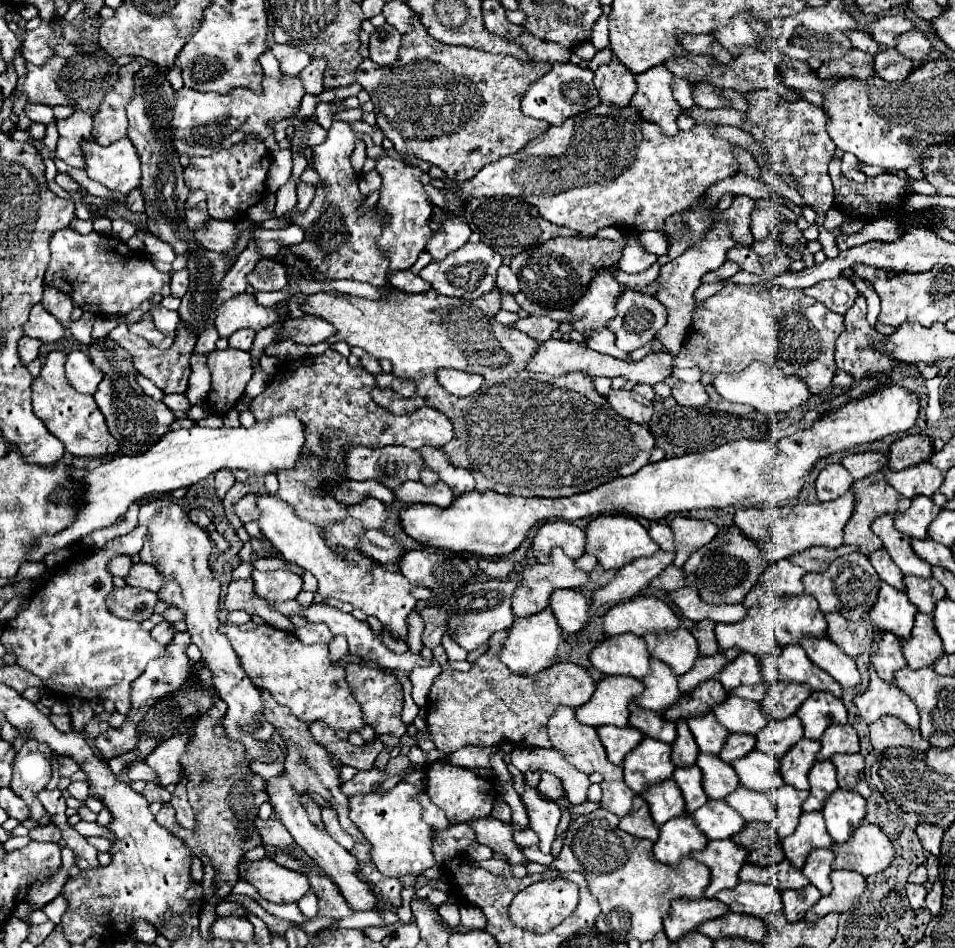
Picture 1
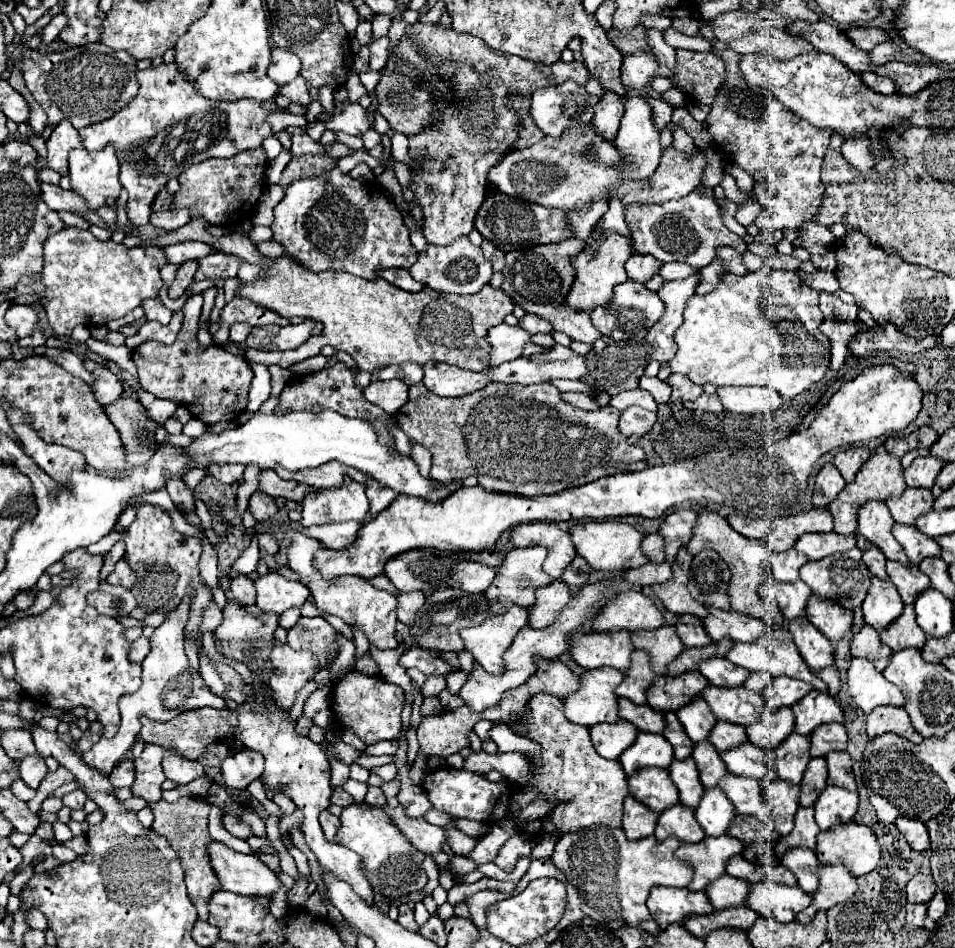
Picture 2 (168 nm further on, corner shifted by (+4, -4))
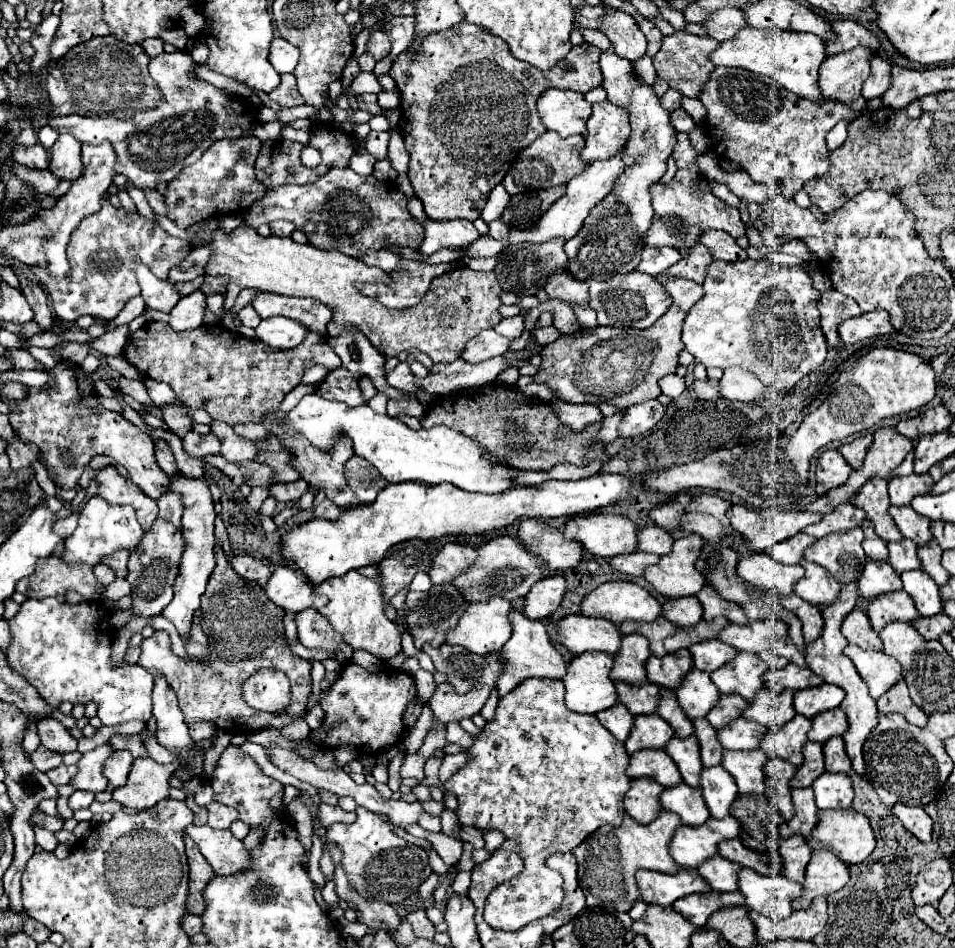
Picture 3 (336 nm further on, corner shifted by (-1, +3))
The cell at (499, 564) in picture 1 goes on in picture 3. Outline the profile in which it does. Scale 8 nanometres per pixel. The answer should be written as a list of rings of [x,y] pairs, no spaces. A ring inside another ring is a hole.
[[[445,543],[429,569],[429,577],[433,585],[441,585],[441,583],[449,583],[453,577],[457,577],[461,571],[465,571],[469,565],[473,565],[477,559],[477,551],[469,545],[463,543]]]

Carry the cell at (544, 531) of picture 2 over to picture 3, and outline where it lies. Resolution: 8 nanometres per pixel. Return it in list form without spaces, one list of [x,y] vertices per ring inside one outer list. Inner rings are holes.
[[[523,519],[517,537],[523,545],[539,553],[539,559],[551,573],[575,569],[583,559],[581,543],[567,541],[557,527],[547,525],[543,519]]]

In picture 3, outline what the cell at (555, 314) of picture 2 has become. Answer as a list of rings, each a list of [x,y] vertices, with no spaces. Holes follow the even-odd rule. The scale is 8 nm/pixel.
[[[569,271],[563,273],[553,273],[547,279],[545,291],[551,299],[565,299],[567,303],[587,303],[587,283],[571,277]]]

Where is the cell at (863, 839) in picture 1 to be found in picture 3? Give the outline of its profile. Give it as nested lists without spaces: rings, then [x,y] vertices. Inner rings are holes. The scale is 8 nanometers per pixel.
[[[837,809],[837,811],[821,811],[819,813],[819,825],[815,825],[815,831],[811,831],[811,837],[805,839],[811,849],[829,849],[847,865],[863,863],[871,851],[875,849],[875,835],[869,825],[869,819],[863,813],[857,813],[855,809]]]

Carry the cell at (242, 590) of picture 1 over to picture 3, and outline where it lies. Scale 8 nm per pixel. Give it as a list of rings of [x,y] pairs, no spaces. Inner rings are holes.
[[[235,555],[231,559],[231,567],[245,579],[249,581],[257,581],[259,585],[265,585],[269,579],[269,567],[261,557],[253,557],[253,555]]]

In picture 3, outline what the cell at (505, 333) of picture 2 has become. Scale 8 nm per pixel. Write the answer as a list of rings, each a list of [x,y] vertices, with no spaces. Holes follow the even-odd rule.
[[[493,329],[481,331],[475,335],[475,339],[467,341],[463,351],[459,353],[459,357],[463,357],[463,361],[471,361],[471,363],[481,363],[487,361],[495,355],[505,355],[509,351],[509,339],[495,333]]]

